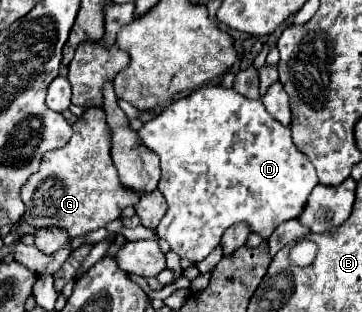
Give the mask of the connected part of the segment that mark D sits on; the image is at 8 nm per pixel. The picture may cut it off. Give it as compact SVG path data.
M207 84L175 100L137 130L137 142L155 152L161 160L159 190L165 196L168 210L159 223L157 234L169 242L173 252L193 264L205 260L219 246L223 232L237 222L245 222L251 232L267 240L279 224L299 218L311 190L319 184L313 164L293 144L291 130L275 120L261 100L249 100L233 88L219 84Z

